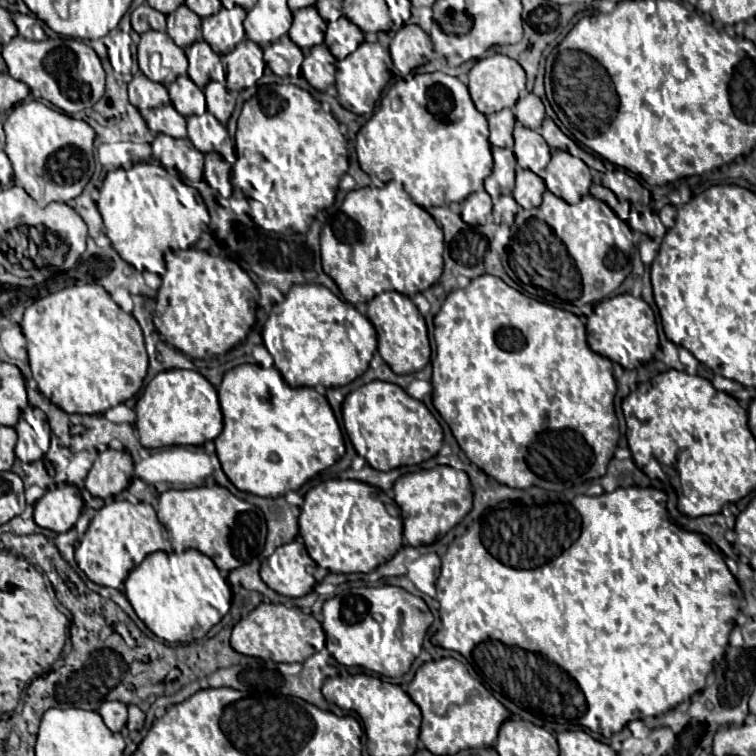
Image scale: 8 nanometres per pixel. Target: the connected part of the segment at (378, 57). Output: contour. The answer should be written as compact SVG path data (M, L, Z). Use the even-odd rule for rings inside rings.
M362 43L354 53L350 53L346 59L338 61L336 67L336 89L338 89L338 101L344 109L364 115L372 113L376 101L382 95L382 89L392 77L392 59L388 49L384 49L380 43Z

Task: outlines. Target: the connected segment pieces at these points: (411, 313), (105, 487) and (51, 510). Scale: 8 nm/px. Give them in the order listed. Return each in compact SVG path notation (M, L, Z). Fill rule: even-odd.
M384 291L368 301L368 319L378 333L378 353L398 375L420 371L430 362L430 343L424 317L416 305L398 291Z
M106 449L102 451L88 477L86 477L86 489L94 495L94 497L112 497L118 495L120 491L124 491L128 487L128 483L134 477L134 463L132 457L128 461L128 453L126 451L114 451L114 449Z
M64 483L46 491L46 495L36 503L34 521L44 529L64 533L74 527L82 507L84 501L80 497L78 487Z

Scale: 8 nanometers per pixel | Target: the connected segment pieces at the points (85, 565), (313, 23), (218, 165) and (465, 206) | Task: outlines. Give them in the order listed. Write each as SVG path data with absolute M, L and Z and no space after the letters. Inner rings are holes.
M112 501L108 505L104 505L90 521L88 531L82 535L82 539L78 541L76 547L76 563L78 567L86 573L86 577L98 585L104 587L122 587L124 579L128 577L130 569L134 569L138 563L142 563L142 559L154 551L170 551L170 543L168 543L168 535L164 533L162 523L158 521L157 513L150 503L136 503L132 505L130 501Z
M316 7L294 11L294 21L288 35L298 47L306 49L306 47L314 47L322 43L324 33L326 33L326 21L320 17Z
M211 152L210 155L206 155L204 181L222 197L230 197L233 192L233 186L230 185L230 169L232 165L220 153Z
M476 191L468 195L462 203L462 219L468 225L486 225L492 215L492 201L486 191Z

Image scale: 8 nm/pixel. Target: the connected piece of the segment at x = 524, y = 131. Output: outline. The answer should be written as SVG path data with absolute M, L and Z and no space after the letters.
M516 123L516 127L514 127L514 155L516 155L520 167L530 169L536 175L544 177L544 169L550 161L550 147L538 131L528 129L522 123Z

